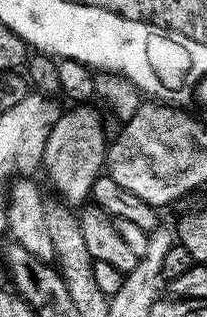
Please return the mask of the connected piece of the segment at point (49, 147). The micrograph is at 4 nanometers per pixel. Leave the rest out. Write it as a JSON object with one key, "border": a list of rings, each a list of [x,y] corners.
{"border":[[[85,104],[78,105],[73,108],[77,110],[69,110],[66,114],[64,111],[58,117],[47,136],[43,159],[43,166],[61,197],[58,199],[73,208],[80,207],[92,195],[93,181],[102,173],[107,153],[105,126],[100,116],[87,107]]]}

